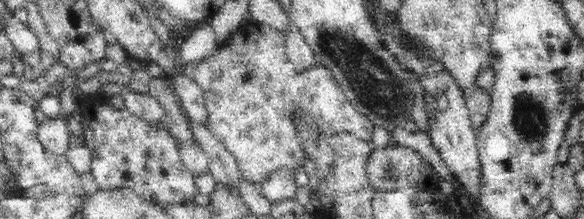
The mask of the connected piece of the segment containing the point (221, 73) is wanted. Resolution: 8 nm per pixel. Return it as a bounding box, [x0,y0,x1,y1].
[178,21,374,184]

